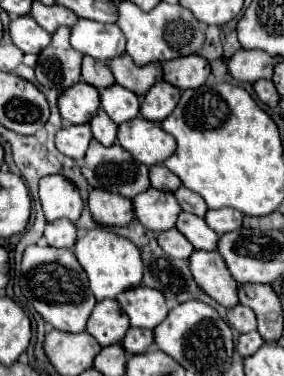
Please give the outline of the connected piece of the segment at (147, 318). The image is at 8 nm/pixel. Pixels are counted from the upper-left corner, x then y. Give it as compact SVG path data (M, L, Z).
M146 286L130 288L116 298L122 310L128 314L130 324L138 328L156 328L168 314L164 294Z

